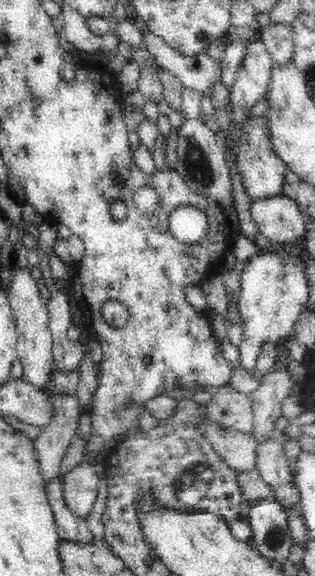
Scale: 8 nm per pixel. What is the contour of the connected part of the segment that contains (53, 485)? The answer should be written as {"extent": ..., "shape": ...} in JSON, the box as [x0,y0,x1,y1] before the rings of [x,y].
{"extent":[46,477,95,544],"shape":[[[55,477],[46,484],[46,493],[52,507],[58,534],[63,540],[70,542],[80,542],[86,544],[87,541],[95,540],[94,535],[88,528],[85,517],[74,514],[66,504],[63,490],[63,478]]]}

